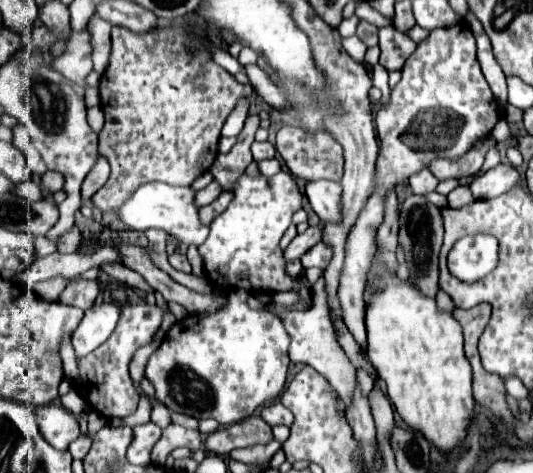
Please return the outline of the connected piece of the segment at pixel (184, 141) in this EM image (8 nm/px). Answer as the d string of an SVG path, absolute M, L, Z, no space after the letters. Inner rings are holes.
M173 24L169 28L157 28L141 34L113 26L111 62L101 76L99 86L101 108L105 112L105 126L99 132L99 154L109 160L111 176L91 198L97 210L117 212L123 200L145 182L159 180L165 184L191 186L193 180L205 174L215 162L215 156L219 154L217 142L227 114L235 108L237 100L251 94L253 88L237 82L229 72L219 68L211 60L201 38L205 38L205 34L195 32L187 24Z

